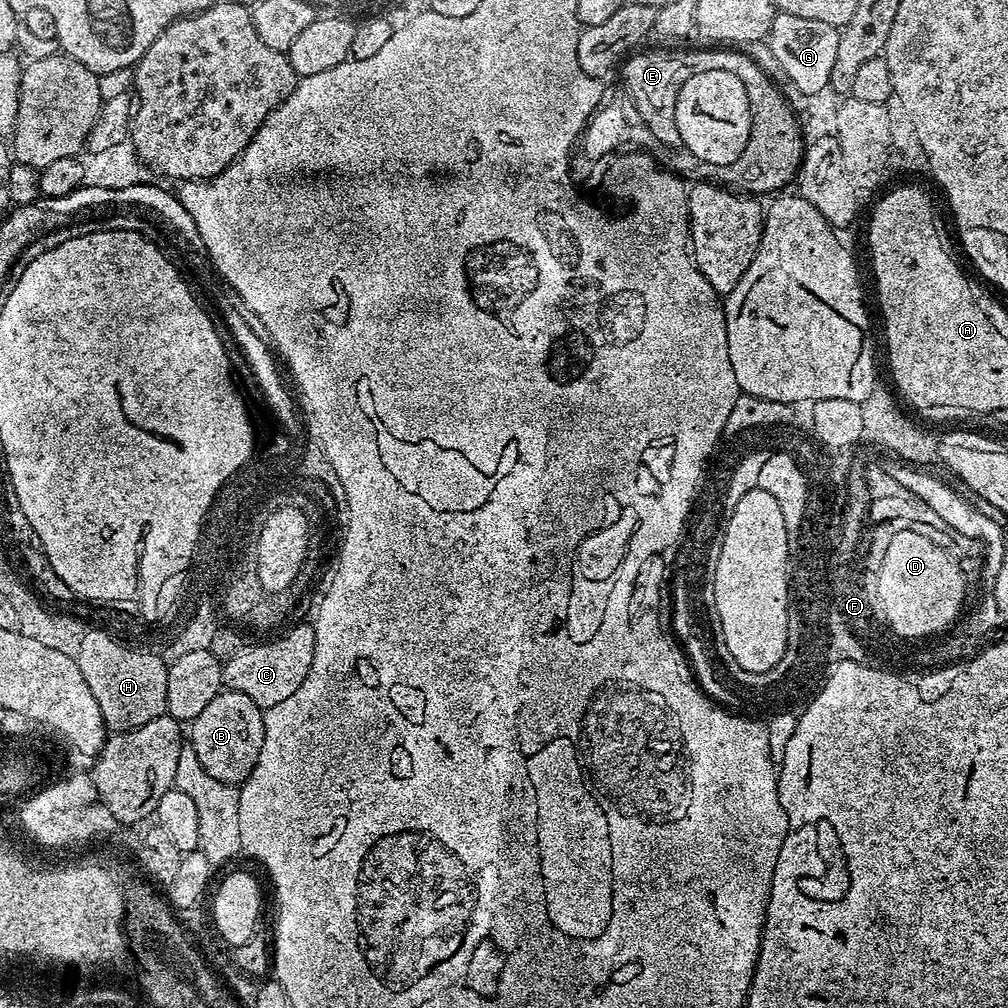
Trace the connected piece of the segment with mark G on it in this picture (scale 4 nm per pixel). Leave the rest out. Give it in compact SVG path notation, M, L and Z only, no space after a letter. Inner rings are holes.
M777 11L766 39L790 74L792 86L810 95L829 87L839 37L840 29L830 26L830 22L818 22L818 18L802 18L798 14Z

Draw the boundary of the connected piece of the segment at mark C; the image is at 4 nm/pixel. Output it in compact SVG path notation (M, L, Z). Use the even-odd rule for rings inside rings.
M311 623L296 624L277 640L264 640L261 644L250 642L245 650L223 661L223 687L230 692L246 694L262 710L278 706L302 686L306 674L310 674L310 662L314 662L314 630Z

